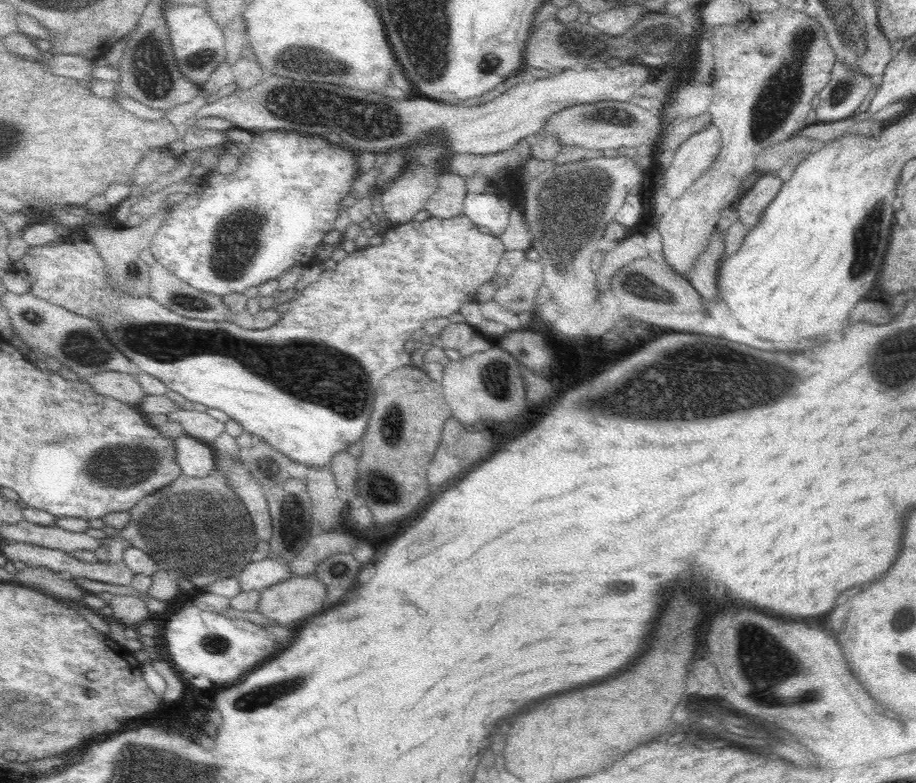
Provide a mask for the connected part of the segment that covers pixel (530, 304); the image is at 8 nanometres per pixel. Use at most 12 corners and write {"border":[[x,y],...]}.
{"border":[[524,260],[492,296],[512,312],[535,312],[540,262]]}

